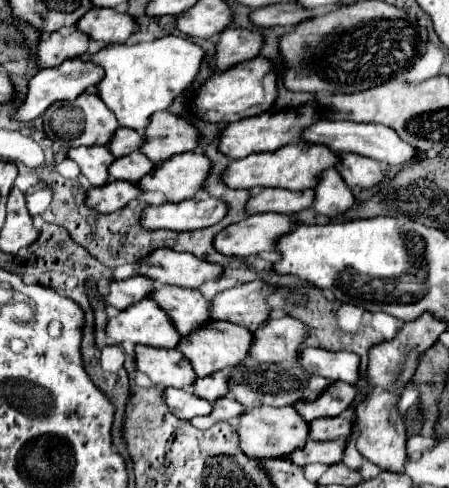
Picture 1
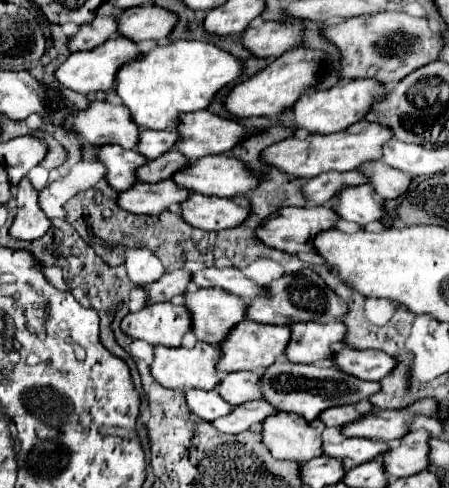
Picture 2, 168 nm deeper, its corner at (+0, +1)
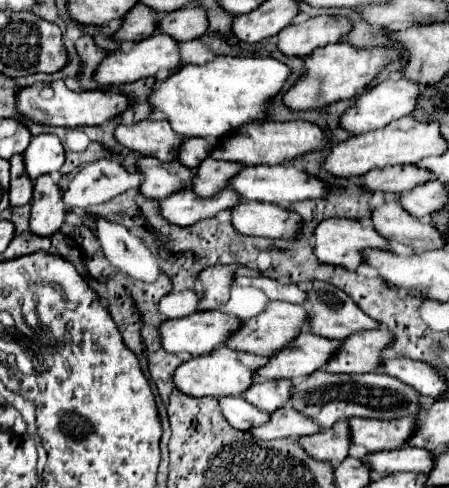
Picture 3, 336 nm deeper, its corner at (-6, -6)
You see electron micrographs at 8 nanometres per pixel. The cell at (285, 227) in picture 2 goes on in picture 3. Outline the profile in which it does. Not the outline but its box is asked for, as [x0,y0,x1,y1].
[312,218,388,270]

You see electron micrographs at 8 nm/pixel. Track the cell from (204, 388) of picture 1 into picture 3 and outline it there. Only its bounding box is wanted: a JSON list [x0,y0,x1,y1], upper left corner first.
[242,380,292,412]

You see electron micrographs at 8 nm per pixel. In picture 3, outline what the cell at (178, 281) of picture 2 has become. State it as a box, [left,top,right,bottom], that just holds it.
[198,264,238,310]

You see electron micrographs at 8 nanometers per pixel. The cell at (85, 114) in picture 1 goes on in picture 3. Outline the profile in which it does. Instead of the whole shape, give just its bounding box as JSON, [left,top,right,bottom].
[114,120,184,162]

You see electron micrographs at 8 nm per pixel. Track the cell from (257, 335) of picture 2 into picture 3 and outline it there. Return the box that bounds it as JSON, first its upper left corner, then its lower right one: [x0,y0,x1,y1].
[254,332,340,380]

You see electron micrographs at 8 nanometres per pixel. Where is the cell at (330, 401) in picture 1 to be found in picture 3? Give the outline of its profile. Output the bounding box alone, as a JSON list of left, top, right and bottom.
[350,418,414,452]

